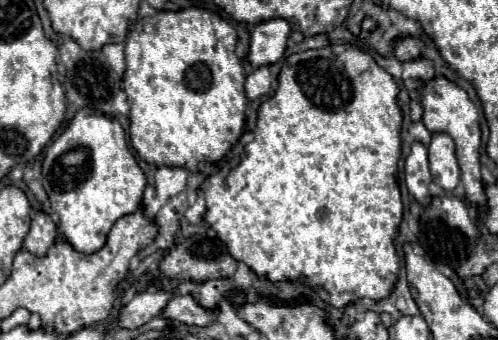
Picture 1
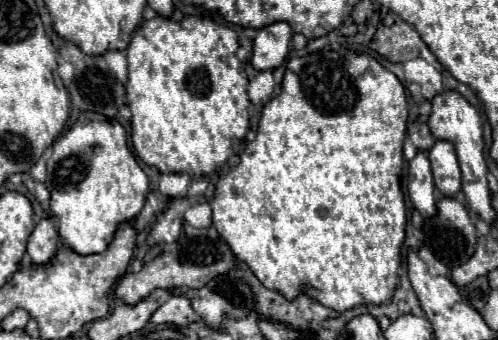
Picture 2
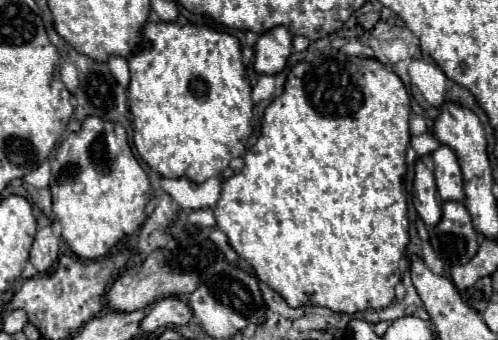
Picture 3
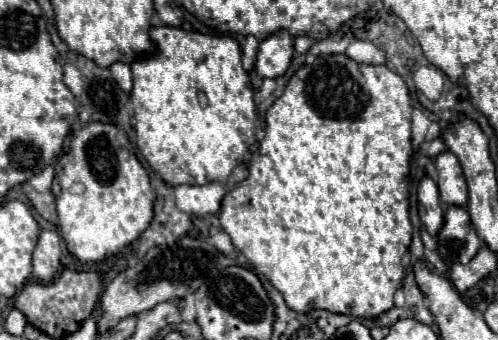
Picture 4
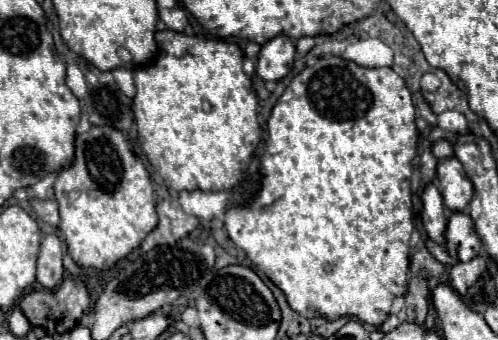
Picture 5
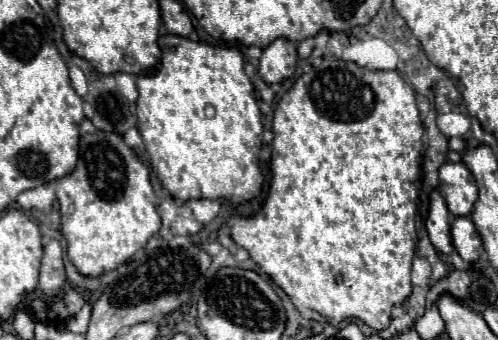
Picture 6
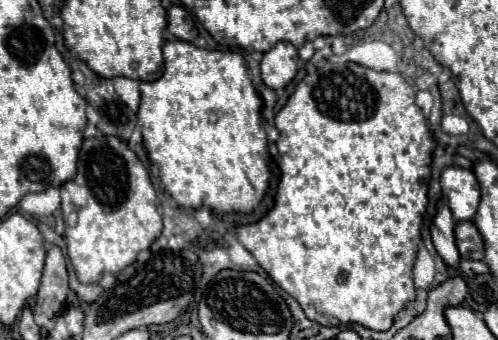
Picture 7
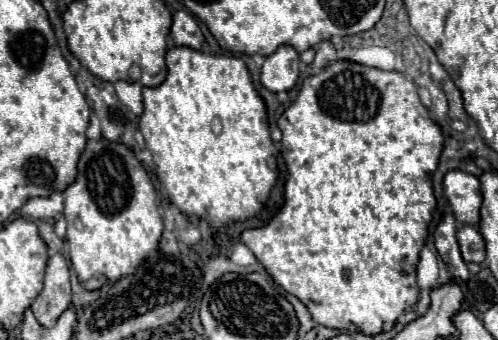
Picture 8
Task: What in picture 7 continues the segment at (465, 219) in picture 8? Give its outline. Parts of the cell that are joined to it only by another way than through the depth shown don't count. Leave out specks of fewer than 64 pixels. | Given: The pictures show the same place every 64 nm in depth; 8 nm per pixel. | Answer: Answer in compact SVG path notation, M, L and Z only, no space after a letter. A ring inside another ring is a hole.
M460 166L444 168L440 186L442 194L448 198L454 220L474 220L480 202L480 186L474 172Z

